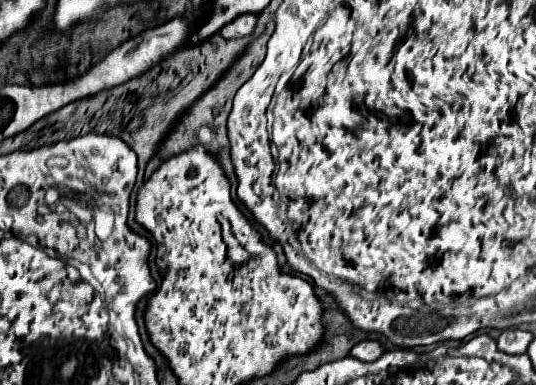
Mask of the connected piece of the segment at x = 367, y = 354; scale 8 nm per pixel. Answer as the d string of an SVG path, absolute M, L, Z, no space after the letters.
M362 341L352 349L352 357L360 359L360 361L376 361L378 357L382 357L386 349L378 343L378 341Z

